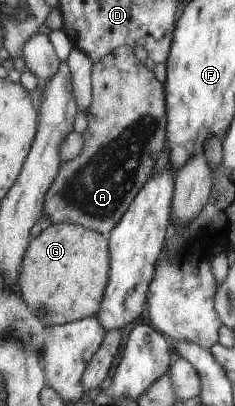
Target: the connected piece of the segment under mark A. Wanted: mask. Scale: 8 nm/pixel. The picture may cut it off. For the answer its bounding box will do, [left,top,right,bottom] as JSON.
[43,46,166,234]

